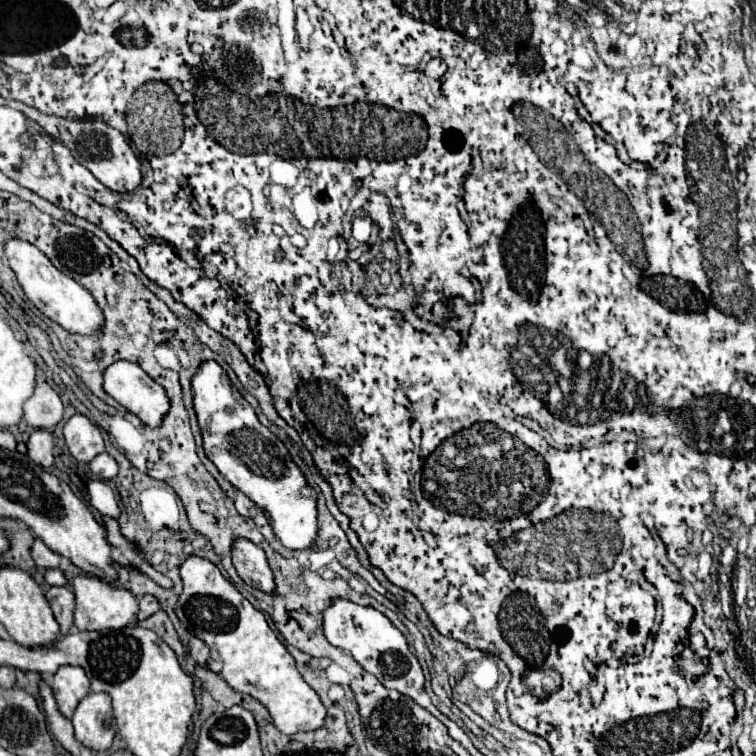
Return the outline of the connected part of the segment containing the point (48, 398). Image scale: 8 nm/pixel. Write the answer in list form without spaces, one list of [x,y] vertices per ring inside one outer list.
[[[37,383],[35,393],[25,403],[25,421],[33,429],[51,431],[63,419],[63,403],[49,383]]]

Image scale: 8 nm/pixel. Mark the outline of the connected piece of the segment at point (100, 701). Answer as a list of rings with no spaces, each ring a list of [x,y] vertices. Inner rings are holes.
[[[89,693],[75,709],[73,715],[75,739],[93,751],[111,747],[117,733],[111,697],[107,693]]]

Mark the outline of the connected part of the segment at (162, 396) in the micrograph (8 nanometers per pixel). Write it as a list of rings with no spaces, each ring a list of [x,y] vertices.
[[[117,361],[111,367],[107,367],[105,371],[105,391],[119,401],[127,411],[131,411],[133,415],[137,415],[145,425],[149,427],[159,427],[159,423],[163,423],[163,415],[167,415],[167,411],[171,409],[171,401],[165,393],[165,389],[153,381],[137,363],[131,361]]]

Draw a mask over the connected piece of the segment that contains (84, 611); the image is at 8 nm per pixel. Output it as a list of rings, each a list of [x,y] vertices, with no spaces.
[[[79,575],[73,579],[73,593],[75,593],[75,619],[81,621],[89,631],[103,631],[103,629],[123,629],[137,621],[137,599],[131,591],[117,589],[99,577],[93,575]]]

